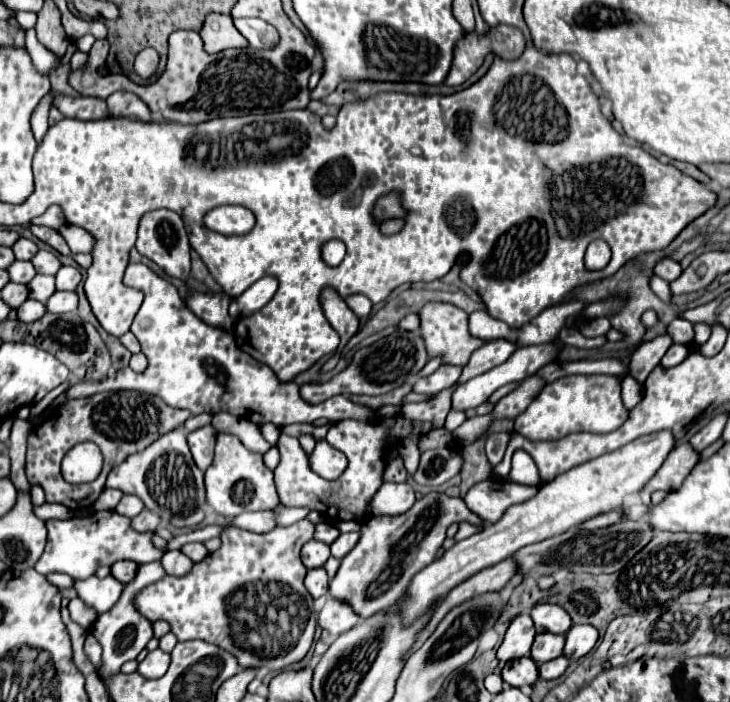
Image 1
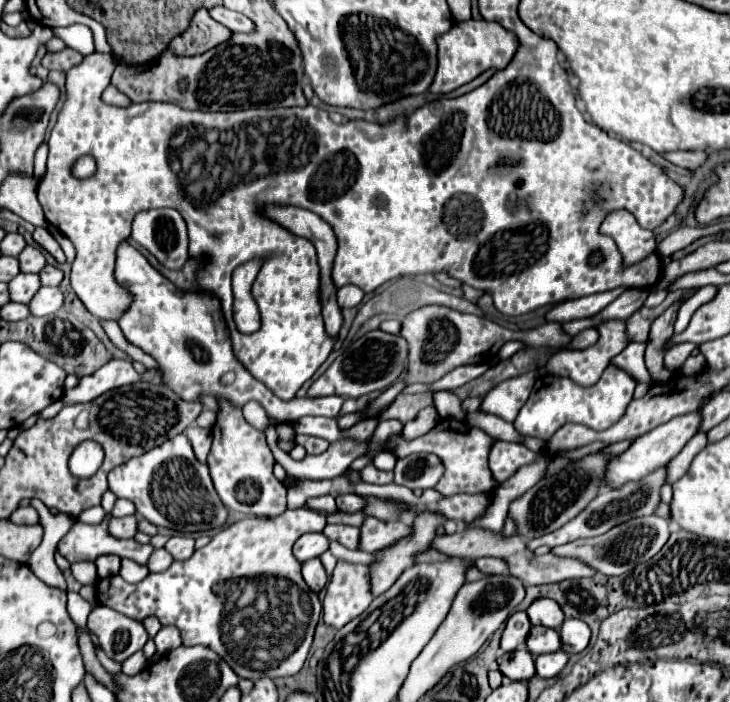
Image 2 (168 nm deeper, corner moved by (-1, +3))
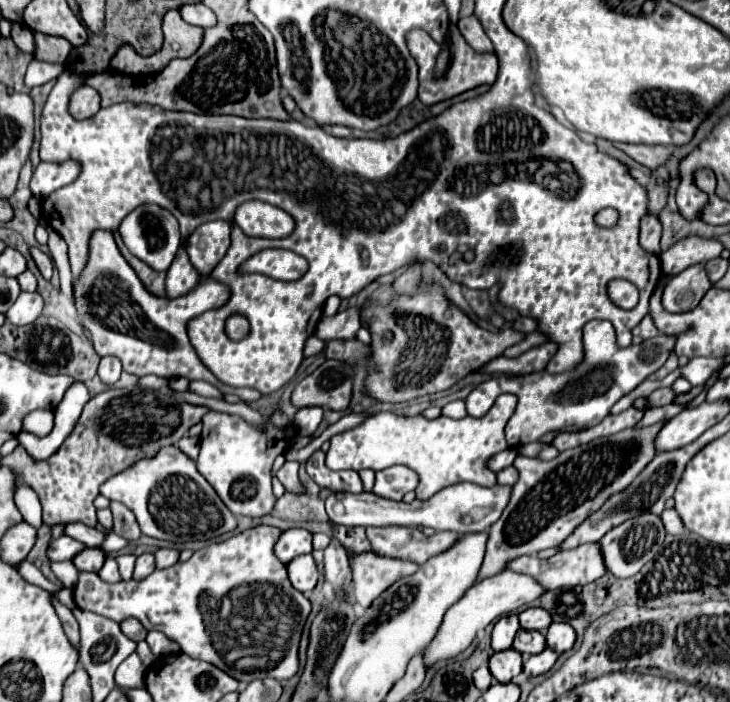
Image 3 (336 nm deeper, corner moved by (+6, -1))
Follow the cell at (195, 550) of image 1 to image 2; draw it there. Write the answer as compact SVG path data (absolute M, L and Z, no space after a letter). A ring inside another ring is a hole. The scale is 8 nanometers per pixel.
M170 537L164 547L170 551L170 555L174 555L176 561L190 559L192 553L194 553L194 549L196 549L192 537Z

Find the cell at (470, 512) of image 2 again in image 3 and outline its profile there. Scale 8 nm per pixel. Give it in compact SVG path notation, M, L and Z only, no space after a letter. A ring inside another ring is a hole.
M455 483L451 487L445 487L437 495L433 495L427 501L413 501L413 503L403 503L403 501L389 501L381 499L373 493L337 493L329 495L325 499L325 511L329 519L337 525L345 527L385 527L385 525L409 525L409 527L431 527L437 533L441 531L455 531L455 533L479 533L487 531L505 511L511 495L509 485L493 485L493 487L481 487L473 483Z

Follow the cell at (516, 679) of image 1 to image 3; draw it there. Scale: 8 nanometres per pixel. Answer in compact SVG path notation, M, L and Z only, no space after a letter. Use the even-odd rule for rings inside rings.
M515 649L499 651L489 657L489 671L499 683L509 683L523 671L523 659Z

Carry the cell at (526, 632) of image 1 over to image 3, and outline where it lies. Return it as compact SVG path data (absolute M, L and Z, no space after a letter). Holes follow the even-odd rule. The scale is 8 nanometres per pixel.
M509 613L505 617L501 617L491 633L491 647L493 651L505 651L511 649L515 633L519 631L519 619L515 613Z

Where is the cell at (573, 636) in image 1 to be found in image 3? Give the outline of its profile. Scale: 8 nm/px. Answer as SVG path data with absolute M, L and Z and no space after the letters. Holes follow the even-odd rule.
M551 623L547 633L545 633L545 639L547 639L549 649L553 649L555 653L563 653L563 651L569 651L573 647L575 631L567 623Z

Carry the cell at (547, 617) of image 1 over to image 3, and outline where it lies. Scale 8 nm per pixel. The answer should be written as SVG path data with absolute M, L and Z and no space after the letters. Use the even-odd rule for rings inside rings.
M529 607L519 613L519 623L527 631L547 631L551 625L551 615L541 607Z

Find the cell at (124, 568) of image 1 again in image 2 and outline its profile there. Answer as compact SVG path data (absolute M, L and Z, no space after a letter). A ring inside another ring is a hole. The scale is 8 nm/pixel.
M102 555L100 559L96 559L96 567L98 567L98 575L104 577L114 577L120 573L120 557L116 555Z

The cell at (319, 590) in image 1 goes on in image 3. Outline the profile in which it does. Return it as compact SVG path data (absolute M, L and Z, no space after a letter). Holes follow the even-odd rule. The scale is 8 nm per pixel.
M301 555L295 557L287 563L287 573L291 579L291 585L295 589L299 589L301 593L309 593L313 591L315 583L317 583L317 567L311 555Z

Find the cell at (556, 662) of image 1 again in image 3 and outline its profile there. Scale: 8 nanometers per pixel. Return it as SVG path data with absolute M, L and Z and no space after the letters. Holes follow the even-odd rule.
M543 649L541 653L537 655L529 655L525 661L523 661L523 673L527 677L535 677L535 675L541 675L541 673L547 673L553 663L557 661L557 653L553 649Z

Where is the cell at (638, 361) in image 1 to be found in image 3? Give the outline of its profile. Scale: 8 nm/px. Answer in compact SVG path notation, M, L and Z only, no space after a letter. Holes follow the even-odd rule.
M693 265L679 275L671 277L665 293L663 293L663 307L671 313L691 311L699 305L703 295L713 287L709 281L703 265Z

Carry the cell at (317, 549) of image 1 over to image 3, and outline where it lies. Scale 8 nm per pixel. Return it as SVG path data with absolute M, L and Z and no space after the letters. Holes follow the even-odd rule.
M299 527L285 529L279 535L273 551L275 551L275 555L277 555L277 559L281 563L289 563L293 557L311 553L313 551L313 547L311 547L311 533L307 529L299 529Z

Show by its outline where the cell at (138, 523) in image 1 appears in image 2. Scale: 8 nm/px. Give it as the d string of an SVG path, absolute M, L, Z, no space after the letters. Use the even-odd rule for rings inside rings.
M128 515L128 517L120 517L120 519L112 517L108 529L118 539L130 539L138 531L138 519L136 519L136 515Z

